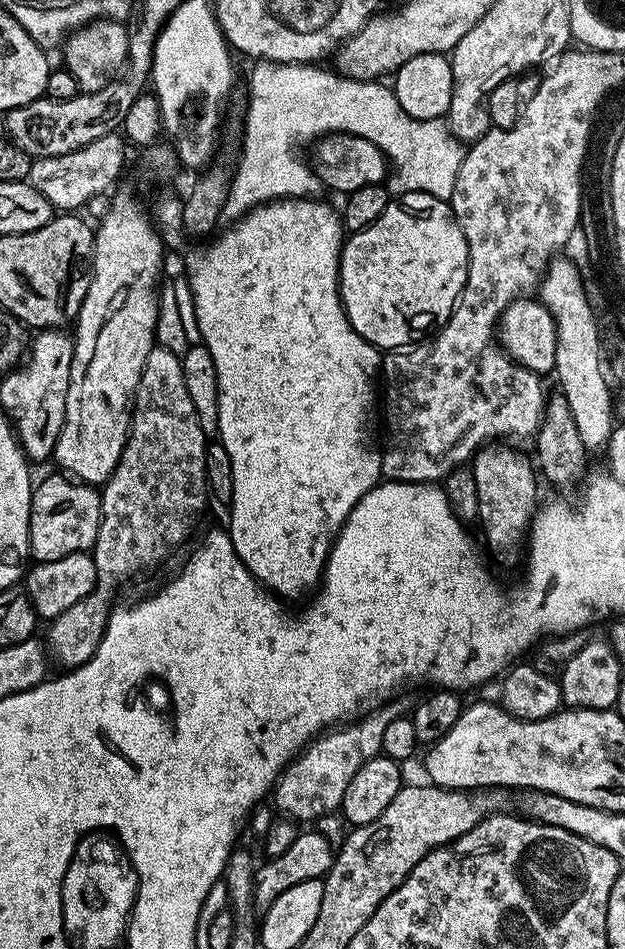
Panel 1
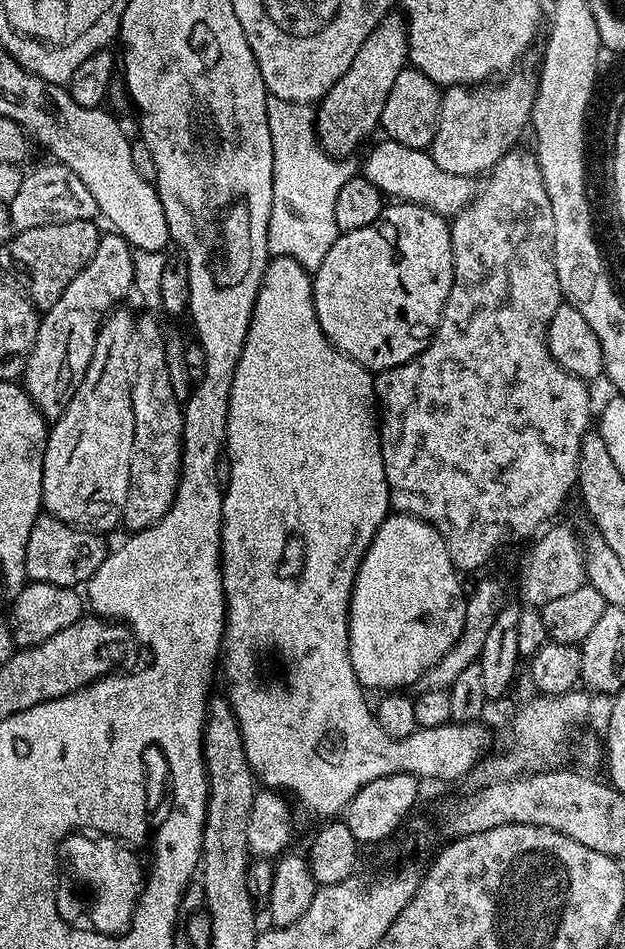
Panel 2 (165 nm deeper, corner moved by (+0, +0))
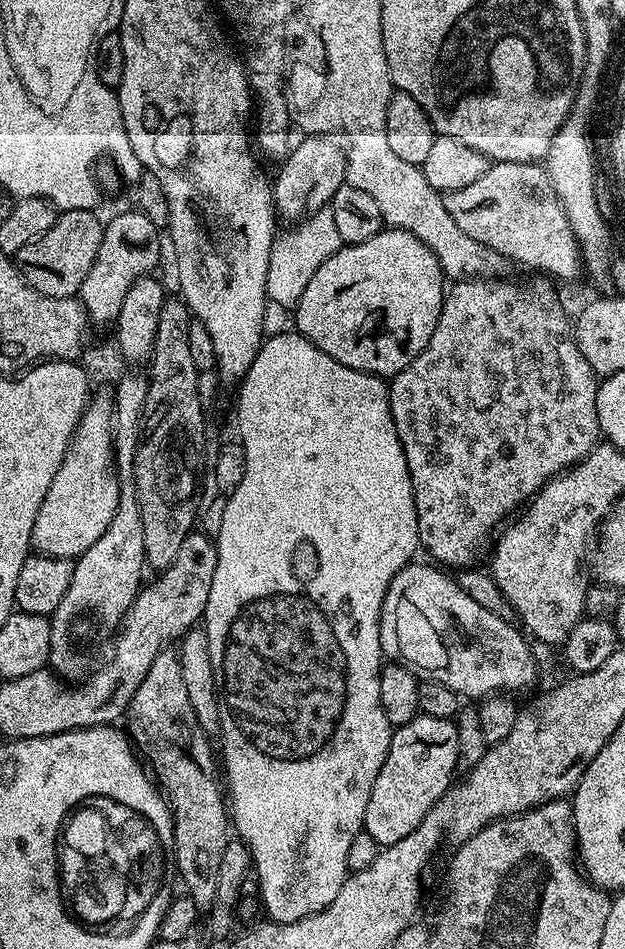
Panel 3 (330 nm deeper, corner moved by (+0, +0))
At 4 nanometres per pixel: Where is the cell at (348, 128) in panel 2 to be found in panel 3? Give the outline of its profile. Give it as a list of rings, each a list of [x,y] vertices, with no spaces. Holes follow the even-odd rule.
[[[307,135],[302,139],[291,147],[273,181],[273,204],[281,221],[298,222],[327,207],[347,179],[347,155],[341,147],[330,146],[331,139],[325,135]]]

